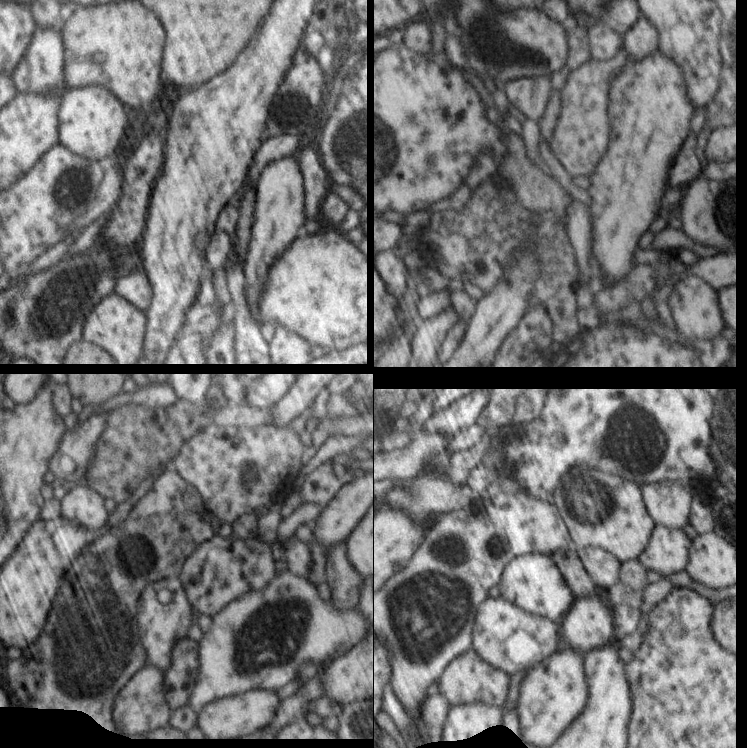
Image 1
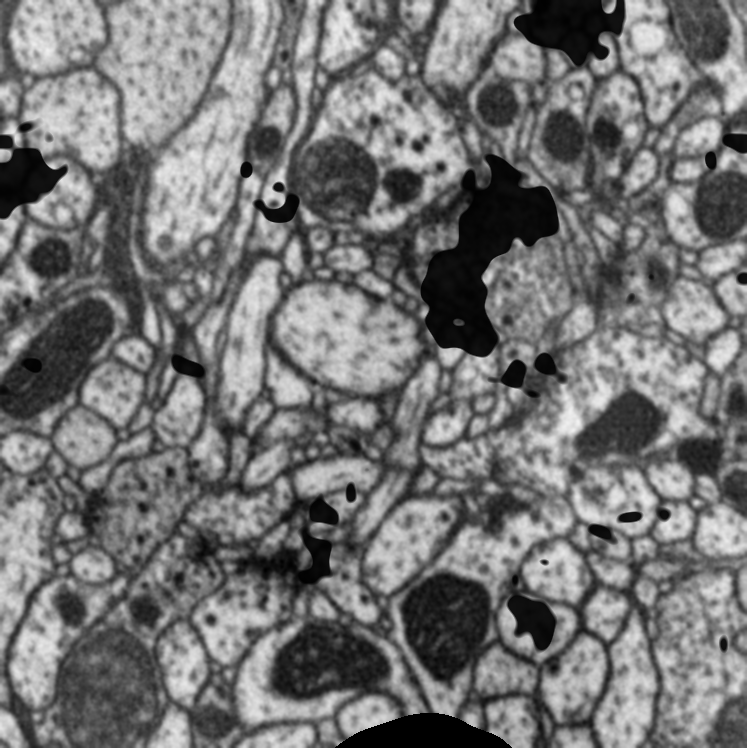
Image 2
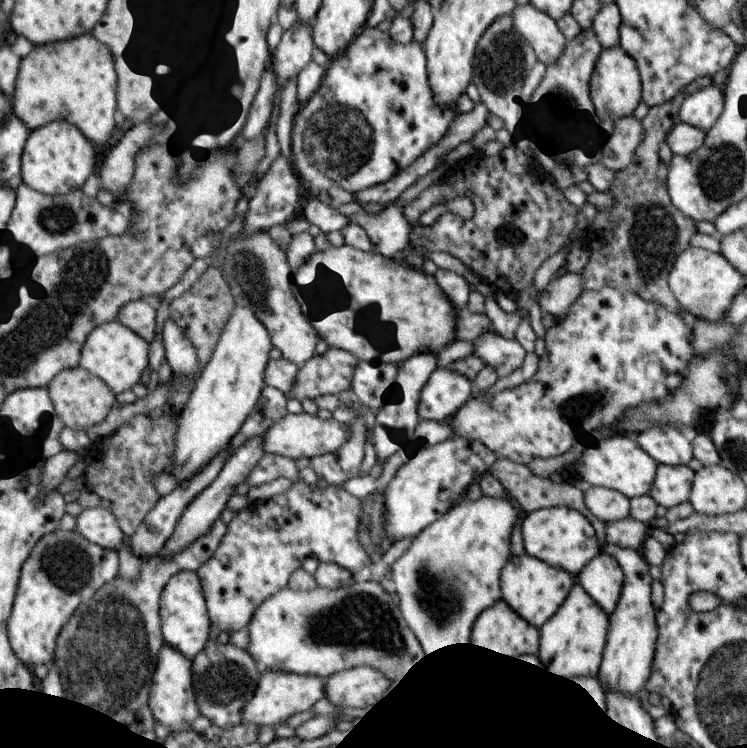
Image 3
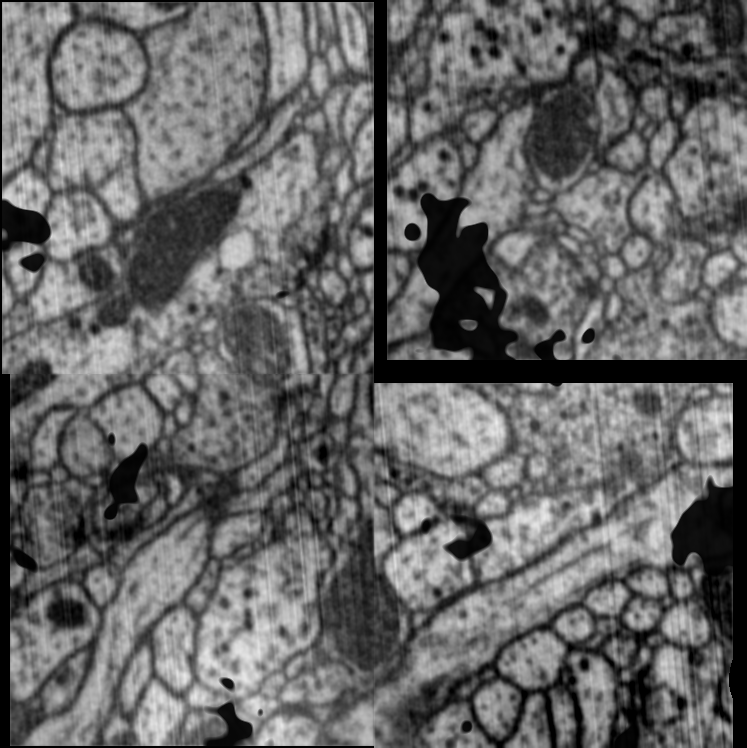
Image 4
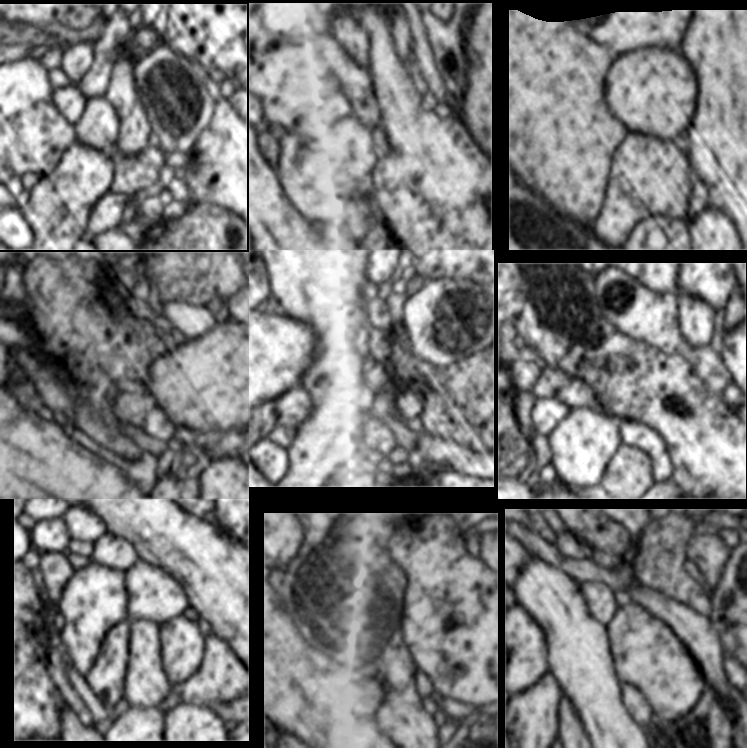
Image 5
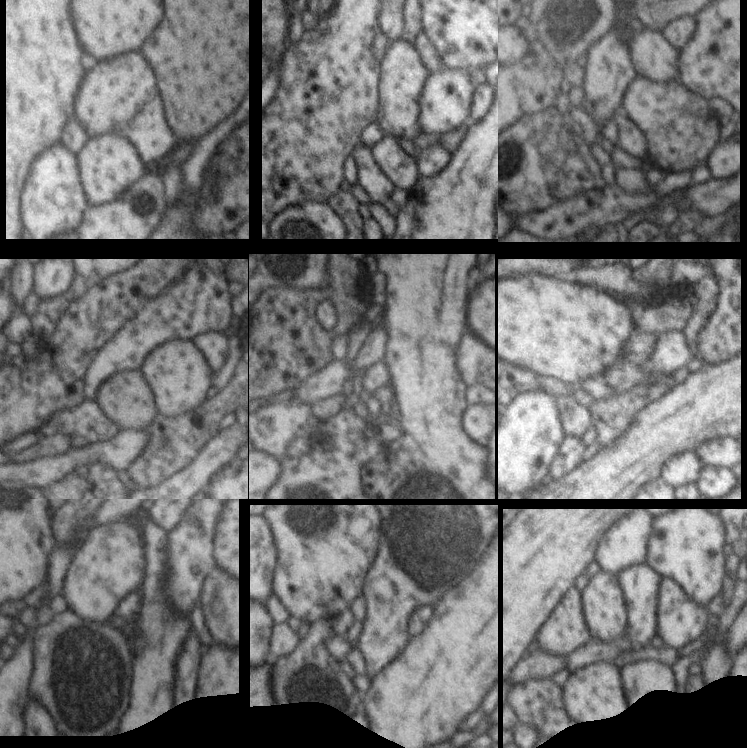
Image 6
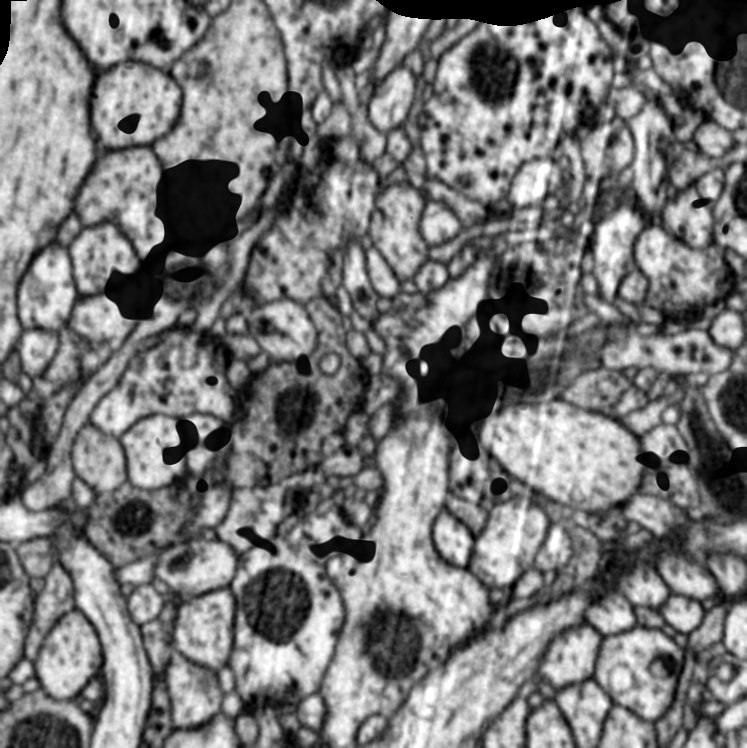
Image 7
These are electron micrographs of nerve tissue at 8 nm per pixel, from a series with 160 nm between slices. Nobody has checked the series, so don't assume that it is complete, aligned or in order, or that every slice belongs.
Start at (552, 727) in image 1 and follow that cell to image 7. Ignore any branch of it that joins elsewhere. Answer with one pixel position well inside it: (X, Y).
(586, 706)

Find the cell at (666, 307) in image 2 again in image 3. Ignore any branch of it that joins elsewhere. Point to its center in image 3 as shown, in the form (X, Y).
(704, 282)

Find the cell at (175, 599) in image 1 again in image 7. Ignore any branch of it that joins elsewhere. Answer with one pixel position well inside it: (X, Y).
(202, 630)

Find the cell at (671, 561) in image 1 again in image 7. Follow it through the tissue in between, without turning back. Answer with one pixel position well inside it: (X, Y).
(685, 615)

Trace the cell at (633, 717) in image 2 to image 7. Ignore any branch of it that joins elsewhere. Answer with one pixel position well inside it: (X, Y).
(640, 670)

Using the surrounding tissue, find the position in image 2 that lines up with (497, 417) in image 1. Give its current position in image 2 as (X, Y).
(490, 409)

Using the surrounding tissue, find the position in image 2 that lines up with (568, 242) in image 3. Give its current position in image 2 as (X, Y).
(575, 282)

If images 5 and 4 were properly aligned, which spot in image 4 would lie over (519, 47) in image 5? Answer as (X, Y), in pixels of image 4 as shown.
(239, 41)

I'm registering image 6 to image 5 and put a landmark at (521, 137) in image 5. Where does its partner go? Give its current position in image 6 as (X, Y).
(238, 45)

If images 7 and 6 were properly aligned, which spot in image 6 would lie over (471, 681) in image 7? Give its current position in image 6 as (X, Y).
(527, 570)

